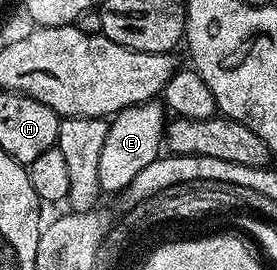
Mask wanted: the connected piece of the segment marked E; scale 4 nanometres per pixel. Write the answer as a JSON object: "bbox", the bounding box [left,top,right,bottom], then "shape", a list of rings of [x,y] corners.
{"bbox":[97,100,165,195],"shape":[[[152,100],[130,106],[110,119],[105,136],[105,145],[101,147],[101,156],[97,160],[97,180],[100,191],[118,195],[133,180],[137,172],[159,157],[165,142],[165,107],[162,101]]]}

